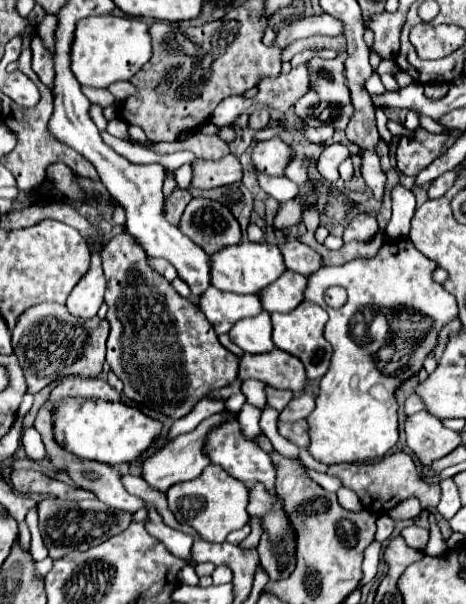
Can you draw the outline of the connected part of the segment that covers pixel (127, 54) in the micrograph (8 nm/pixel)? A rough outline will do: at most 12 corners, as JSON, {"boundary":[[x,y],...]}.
{"boundary":[[141,18],[79,20],[71,70],[83,86],[129,80],[151,58]]}

